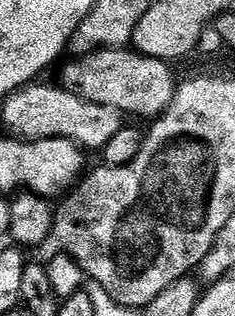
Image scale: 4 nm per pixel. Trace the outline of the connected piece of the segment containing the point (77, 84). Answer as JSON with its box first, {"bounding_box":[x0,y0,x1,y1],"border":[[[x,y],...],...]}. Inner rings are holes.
{"bounding_box":[61,48,176,122],"border":[[[101,48],[98,51],[71,59],[71,64],[63,63],[61,87],[79,96],[82,100],[92,102],[96,106],[106,106],[122,113],[123,117],[139,116],[145,122],[153,121],[162,115],[170,103],[174,101],[174,89],[176,79],[169,63],[165,60],[157,60],[151,56],[144,56],[140,52],[127,50],[126,48]]]}

